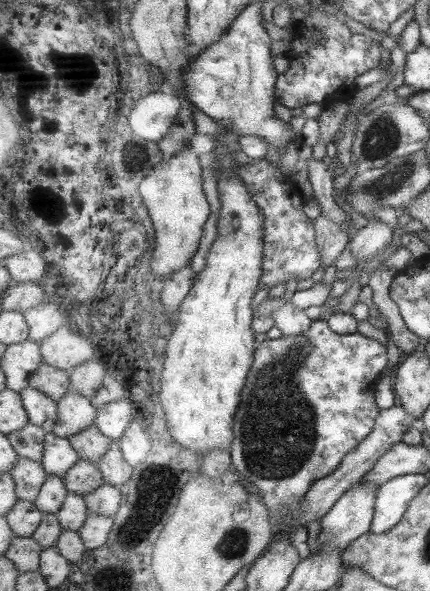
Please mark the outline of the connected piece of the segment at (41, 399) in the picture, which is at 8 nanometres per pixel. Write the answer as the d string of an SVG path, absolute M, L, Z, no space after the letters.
M28 387L21 393L29 422L42 427L46 434L53 433L57 423L57 404L46 393Z

